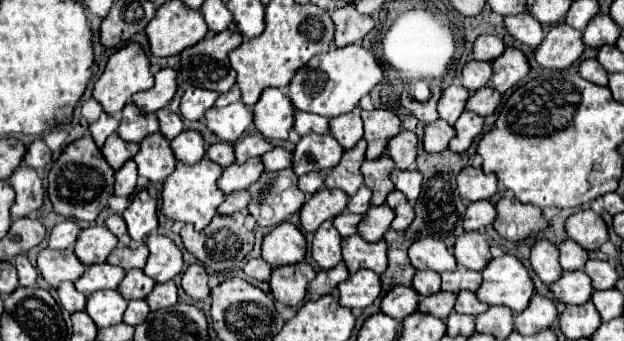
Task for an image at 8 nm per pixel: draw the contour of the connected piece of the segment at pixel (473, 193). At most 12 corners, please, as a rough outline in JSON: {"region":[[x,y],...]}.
{"region":[[477,167],[457,175],[463,201],[491,199],[497,193],[497,177]]}

